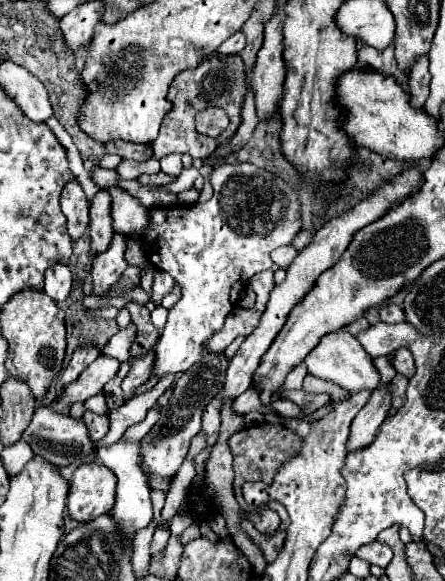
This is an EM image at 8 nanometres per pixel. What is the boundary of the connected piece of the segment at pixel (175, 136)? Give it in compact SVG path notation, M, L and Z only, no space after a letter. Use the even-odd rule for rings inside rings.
M208 55L200 67L196 67L194 71L182 71L170 85L166 99L172 101L172 109L166 113L166 117L162 119L160 125L160 135L156 137L156 141L152 143L152 151L154 151L154 159L160 159L168 153L188 153L192 159L204 159L208 155L214 153L214 149L218 149L222 143L230 141L236 133L236 129L240 127L240 109L246 97L246 83L244 83L244 63L240 55L226 55L226 57L216 57L216 55ZM208 107L220 107L226 111L226 115L230 117L230 127L218 135L218 137L206 137L200 135L194 127L194 115Z

